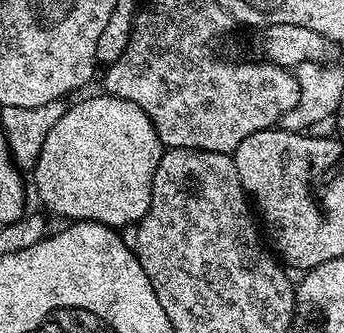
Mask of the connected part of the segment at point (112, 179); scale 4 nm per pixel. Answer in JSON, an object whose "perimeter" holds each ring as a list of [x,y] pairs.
{"perimeter":[[[107,93],[99,94],[100,95],[92,95],[89,99],[84,99],[81,103],[74,104],[73,107],[71,104],[71,106],[64,110],[62,117],[58,117],[58,121],[54,124],[54,129],[50,129],[50,133],[46,133],[46,141],[42,145],[40,156],[34,168],[34,176],[36,175],[36,191],[40,194],[41,201],[44,202],[45,209],[43,208],[43,210],[45,212],[53,211],[58,218],[64,219],[60,221],[75,221],[77,223],[94,221],[95,223],[101,223],[102,225],[115,229],[125,229],[124,227],[128,226],[131,228],[133,225],[139,224],[144,214],[150,209],[154,173],[162,161],[166,148],[164,142],[158,137],[158,133],[150,121],[150,117],[141,107],[134,105],[134,101],[119,99],[117,95],[110,95]]]}

